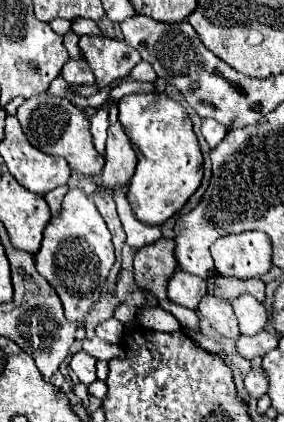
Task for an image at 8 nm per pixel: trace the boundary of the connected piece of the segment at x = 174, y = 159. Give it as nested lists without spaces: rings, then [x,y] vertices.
[[[132,94],[118,100],[118,120],[136,150],[138,164],[128,184],[128,202],[142,224],[160,226],[176,214],[202,182],[202,152],[188,112],[166,94]]]

